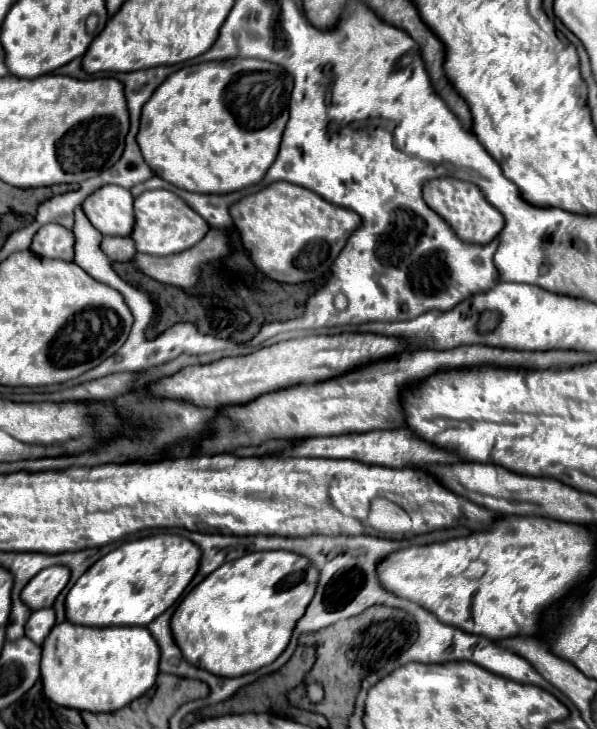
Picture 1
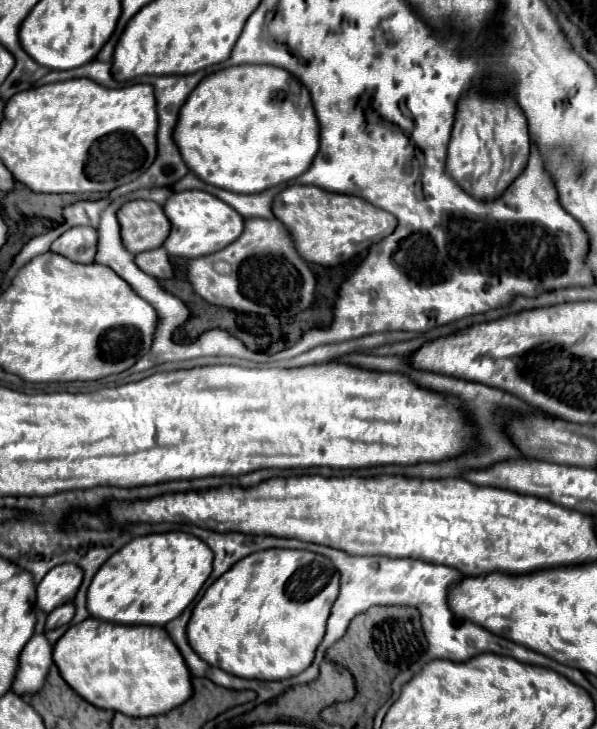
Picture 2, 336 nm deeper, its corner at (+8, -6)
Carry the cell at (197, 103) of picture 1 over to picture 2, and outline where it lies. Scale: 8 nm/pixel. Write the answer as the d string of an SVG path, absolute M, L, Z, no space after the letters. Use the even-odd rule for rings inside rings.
M236 65L206 75L178 111L172 133L188 171L232 193L260 193L296 179L318 151L318 121L308 89L274 65Z

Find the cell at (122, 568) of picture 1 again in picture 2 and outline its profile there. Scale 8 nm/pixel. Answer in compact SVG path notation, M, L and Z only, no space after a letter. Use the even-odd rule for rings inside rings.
M184 531L136 537L116 551L94 575L88 587L88 613L94 619L122 625L166 625L198 595L212 573L212 551Z

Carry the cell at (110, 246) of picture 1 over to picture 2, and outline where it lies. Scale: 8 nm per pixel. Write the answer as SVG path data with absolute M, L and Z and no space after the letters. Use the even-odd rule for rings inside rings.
M158 247L158 249L150 249L150 251L142 251L138 255L134 255L134 263L146 271L148 275L156 277L156 279L168 279L174 275L172 265L168 261L168 253Z

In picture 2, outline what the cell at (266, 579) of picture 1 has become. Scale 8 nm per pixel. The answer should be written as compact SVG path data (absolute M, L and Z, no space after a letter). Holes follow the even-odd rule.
M312 551L252 553L218 577L196 603L186 627L188 643L202 661L236 677L260 681L294 677L314 659L330 607L338 597L338 581L332 561Z

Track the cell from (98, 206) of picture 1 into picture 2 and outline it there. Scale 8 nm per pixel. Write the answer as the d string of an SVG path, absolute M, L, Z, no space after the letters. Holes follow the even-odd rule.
M128 201L116 211L116 219L124 247L134 255L160 247L170 231L162 205L154 201Z

